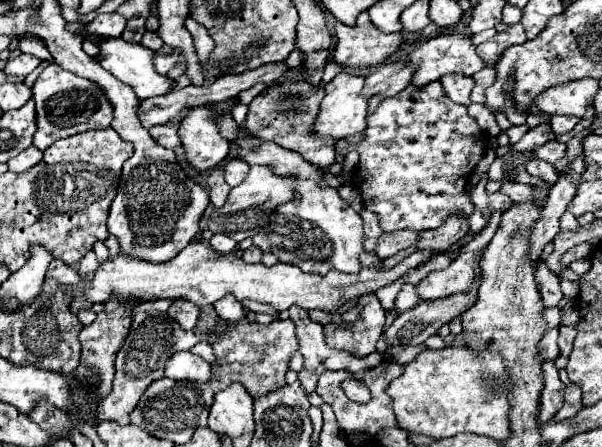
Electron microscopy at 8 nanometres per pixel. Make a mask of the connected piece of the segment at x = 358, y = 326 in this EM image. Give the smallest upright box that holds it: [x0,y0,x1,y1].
[325,294,386,357]

